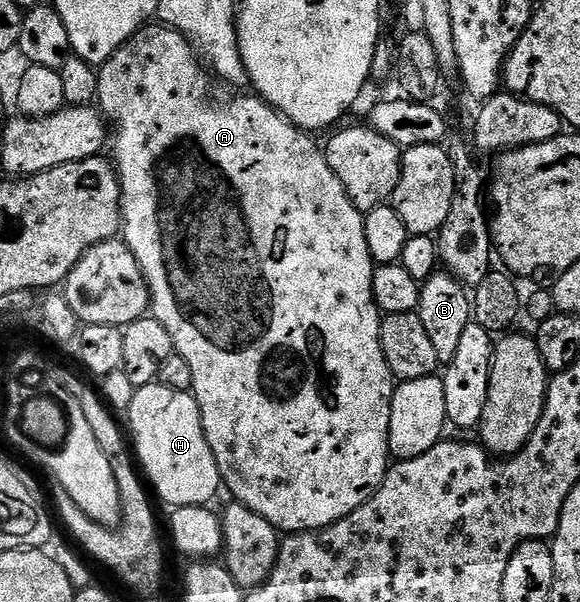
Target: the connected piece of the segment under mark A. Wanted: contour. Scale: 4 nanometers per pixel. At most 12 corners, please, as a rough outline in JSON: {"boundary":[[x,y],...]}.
{"boundary":[[142,26],[120,234],[223,485],[281,533],[392,465],[323,147]]}

